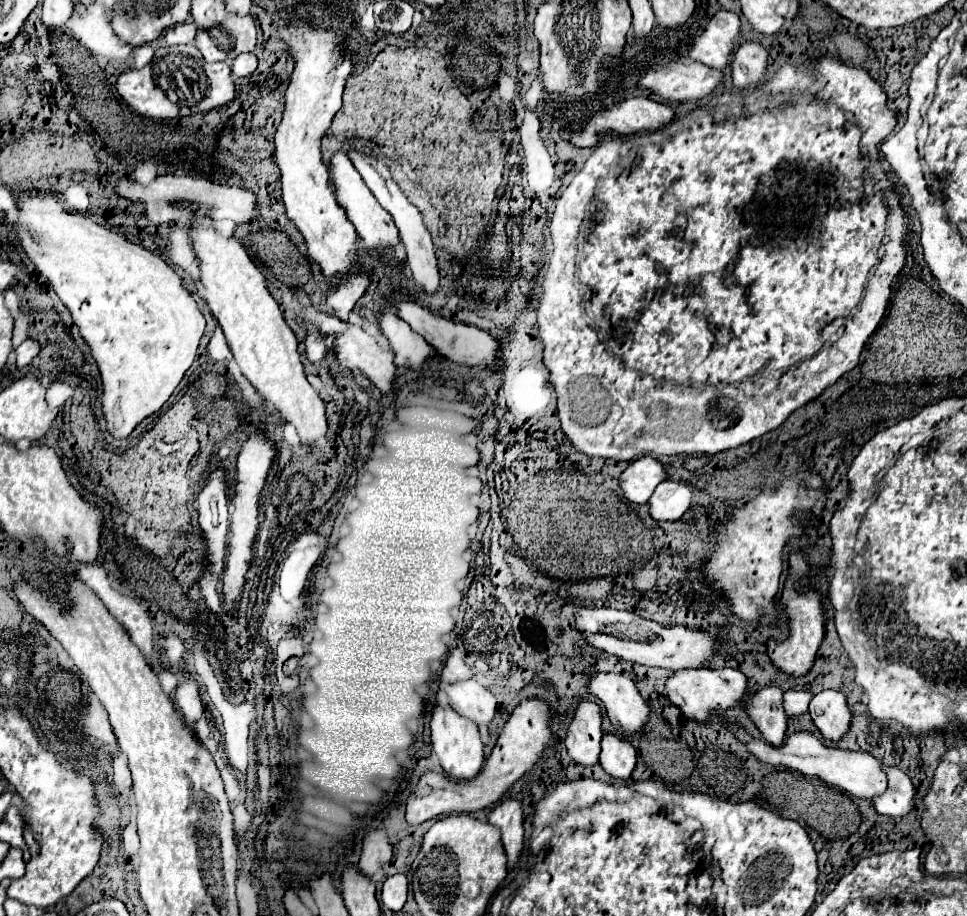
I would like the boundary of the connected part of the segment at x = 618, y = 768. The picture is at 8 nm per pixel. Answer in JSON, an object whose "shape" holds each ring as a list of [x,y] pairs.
{"shape":[[[606,734],[602,736],[602,752],[600,752],[600,766],[614,778],[622,778],[628,780],[634,766],[636,766],[636,750],[630,742],[614,736],[614,734]]]}

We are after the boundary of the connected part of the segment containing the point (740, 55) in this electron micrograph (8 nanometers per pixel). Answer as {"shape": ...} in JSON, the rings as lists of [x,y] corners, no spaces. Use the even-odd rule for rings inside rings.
{"shape":[[[742,42],[732,54],[732,82],[736,88],[746,88],[762,82],[766,70],[768,52],[764,46],[754,42]]]}

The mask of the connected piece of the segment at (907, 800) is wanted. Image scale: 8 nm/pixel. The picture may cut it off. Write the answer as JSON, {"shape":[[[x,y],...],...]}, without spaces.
{"shape":[[[884,766],[888,776],[888,790],[872,800],[874,810],[882,816],[906,816],[914,806],[914,786],[912,780],[900,768]]]}

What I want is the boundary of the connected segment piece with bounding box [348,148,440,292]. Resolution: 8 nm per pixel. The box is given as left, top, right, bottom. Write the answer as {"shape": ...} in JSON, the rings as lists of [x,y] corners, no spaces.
{"shape":[[[348,148],[348,158],[352,160],[354,168],[360,172],[362,180],[366,182],[366,186],[370,188],[370,192],[376,196],[376,200],[380,202],[380,206],[382,206],[386,212],[390,212],[390,216],[392,216],[392,220],[394,220],[394,224],[396,224],[396,228],[398,228],[398,232],[400,232],[400,240],[402,240],[402,244],[404,244],[406,250],[408,250],[406,262],[408,262],[408,268],[410,268],[410,272],[412,272],[414,280],[416,280],[418,284],[422,284],[422,286],[426,288],[426,292],[434,292],[434,290],[438,288],[440,274],[438,274],[438,264],[436,264],[436,254],[434,254],[432,236],[430,236],[430,232],[426,230],[426,226],[424,226],[424,222],[422,222],[420,210],[418,210],[414,204],[408,202],[408,198],[406,198],[404,192],[398,188],[398,184],[392,180],[390,170],[388,170],[388,166],[386,166],[382,160],[378,160],[376,156],[360,154],[356,148]]]}

